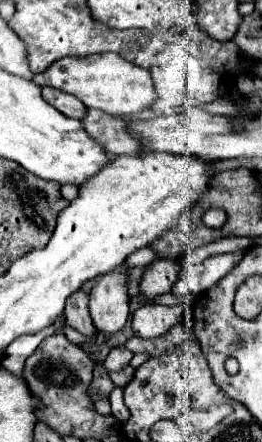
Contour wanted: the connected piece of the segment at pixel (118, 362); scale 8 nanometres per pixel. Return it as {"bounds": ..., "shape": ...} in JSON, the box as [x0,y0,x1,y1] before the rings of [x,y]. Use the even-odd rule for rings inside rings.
{"bounds":[104,347,134,371],"shape":[[[114,347],[104,361],[104,369],[106,371],[120,371],[130,363],[132,357],[134,357],[134,353],[128,351],[126,347]]]}

